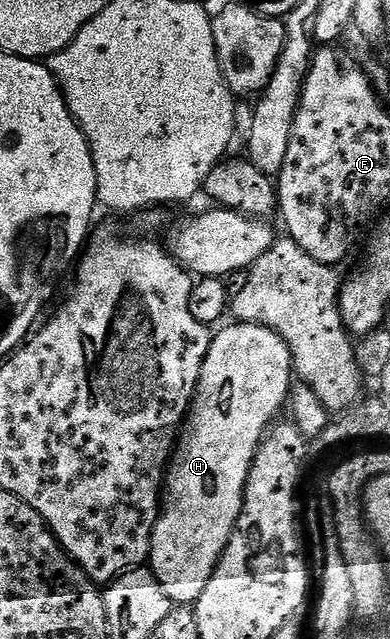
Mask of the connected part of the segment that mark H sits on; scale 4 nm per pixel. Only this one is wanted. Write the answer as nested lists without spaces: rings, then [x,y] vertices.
[[[231,324],[227,329],[219,328],[210,342],[194,400],[190,402],[190,412],[182,422],[166,471],[164,496],[150,544],[148,568],[160,587],[164,587],[171,602],[180,605],[193,606],[200,599],[200,591],[204,591],[218,566],[218,558],[225,551],[238,516],[242,514],[242,496],[258,445],[279,416],[277,413],[281,411],[282,404],[283,407],[287,404],[292,388],[294,365],[284,338],[266,326]]]

